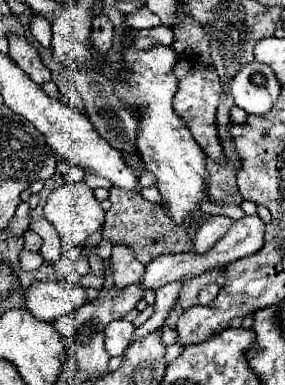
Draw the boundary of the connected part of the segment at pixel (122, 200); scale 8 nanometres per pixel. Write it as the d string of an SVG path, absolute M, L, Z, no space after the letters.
M120 187L110 189L112 207L104 221L104 239L112 239L116 245L126 245L136 251L136 257L146 265L164 253L188 253L194 245L186 229L174 225L162 205L146 201L138 191L126 191Z

